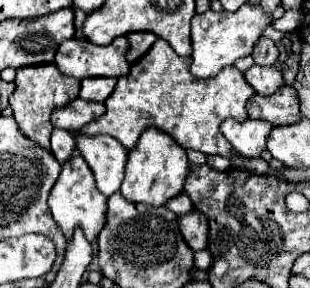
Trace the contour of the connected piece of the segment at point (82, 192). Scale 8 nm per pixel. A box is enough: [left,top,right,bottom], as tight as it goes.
[48,151,106,243]

